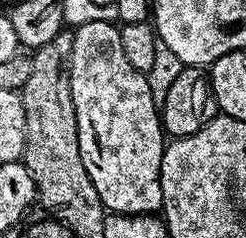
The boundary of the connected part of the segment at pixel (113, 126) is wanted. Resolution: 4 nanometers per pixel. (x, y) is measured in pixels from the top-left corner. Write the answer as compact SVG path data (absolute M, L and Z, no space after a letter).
M86 22L74 30L70 79L80 156L109 213L154 214L162 209L160 164L164 131L160 106L150 87L151 79L132 68L124 57L120 29L111 22Z

